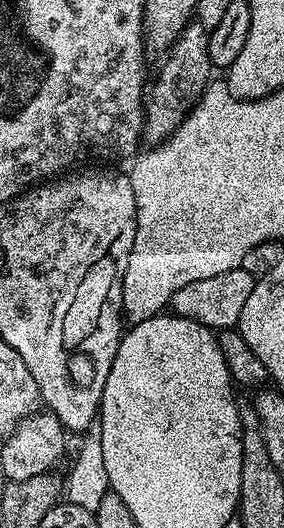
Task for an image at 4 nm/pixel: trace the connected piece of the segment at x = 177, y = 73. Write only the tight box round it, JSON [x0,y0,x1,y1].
[143,21,214,145]

